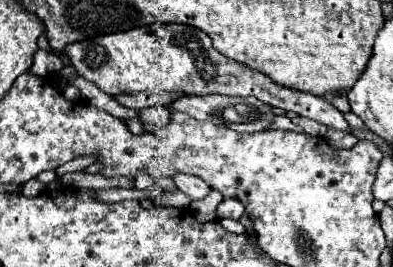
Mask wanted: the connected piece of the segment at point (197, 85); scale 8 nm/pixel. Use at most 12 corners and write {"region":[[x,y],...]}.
{"region":[[190,25],[64,51],[108,95],[256,97],[350,131],[326,99],[224,57]]}

